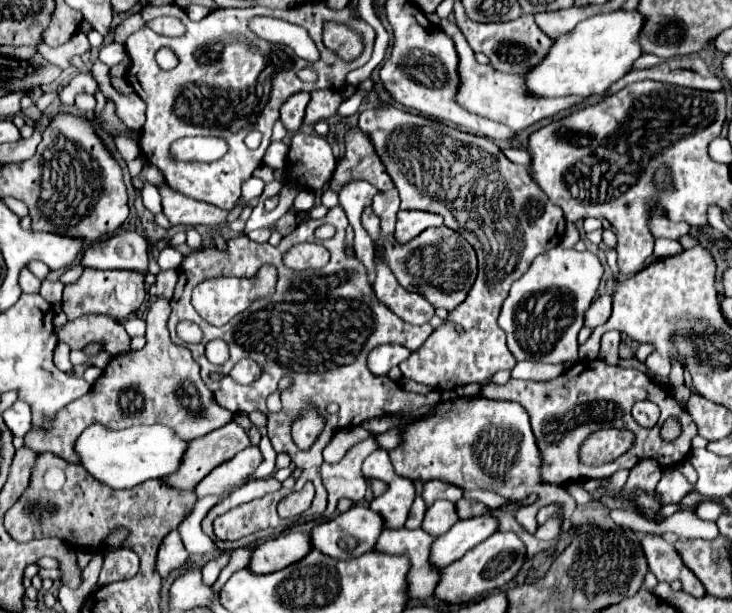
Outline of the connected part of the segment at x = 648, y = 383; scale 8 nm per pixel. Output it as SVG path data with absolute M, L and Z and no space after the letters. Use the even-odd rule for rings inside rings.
M581 360L573 364L563 376L549 380L549 382L529 382L529 380L509 380L503 386L489 384L481 390L485 398L493 400L517 400L531 416L533 434L537 438L539 450L543 454L543 478L551 484L555 482L567 482L567 480L581 480L585 478L603 478L611 476L619 468L631 470L639 460L651 458L655 460L663 470L677 466L683 462L691 452L691 440L697 436L697 424L693 422L691 414L677 402L673 388L663 386L655 380L651 380L645 372L633 370L633 368L619 368L619 366L607 366L603 360ZM639 400L657 400L657 406L661 408L661 418L655 424L655 428L641 428L633 416L631 406ZM669 416L679 416L683 434L675 442L663 442L659 438L659 428ZM601 428L627 428L637 434L635 446L625 452L623 456L615 458L611 464L601 466L587 466L579 460L579 448L583 440Z

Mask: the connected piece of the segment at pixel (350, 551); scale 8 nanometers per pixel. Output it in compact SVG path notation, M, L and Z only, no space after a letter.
M353 506L345 514L339 514L327 522L317 524L311 530L311 538L313 538L313 546L317 550L321 550L323 554L339 558L339 560L347 560L347 558L357 558L357 556L373 550L377 544L377 538L383 530L385 530L383 520L379 520L377 512L371 512L369 506Z

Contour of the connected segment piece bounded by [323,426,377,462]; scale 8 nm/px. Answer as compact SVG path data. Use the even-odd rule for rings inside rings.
M353 426L353 428L343 428L343 430L339 430L339 432L331 438L331 442L327 444L327 448L323 450L323 458L325 458L325 462L339 462L349 448L353 448L353 446L359 444L361 440L373 438L373 436L377 436L377 434L375 434L375 432L369 432L369 430L363 428L363 426L359 426L359 428L357 428L357 426Z

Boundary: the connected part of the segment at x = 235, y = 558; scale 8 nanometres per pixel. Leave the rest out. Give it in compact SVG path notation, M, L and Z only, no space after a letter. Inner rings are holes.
M247 546L247 548L233 550L229 564L227 564L227 566L221 570L221 574L219 574L217 582L213 584L213 590L215 590L215 594L219 594L221 586L223 586L223 584L229 580L229 576L231 576L233 572L237 572L237 570L241 570L241 568L245 568L245 566L247 566L247 560L251 558L251 548L253 548L253 546Z

